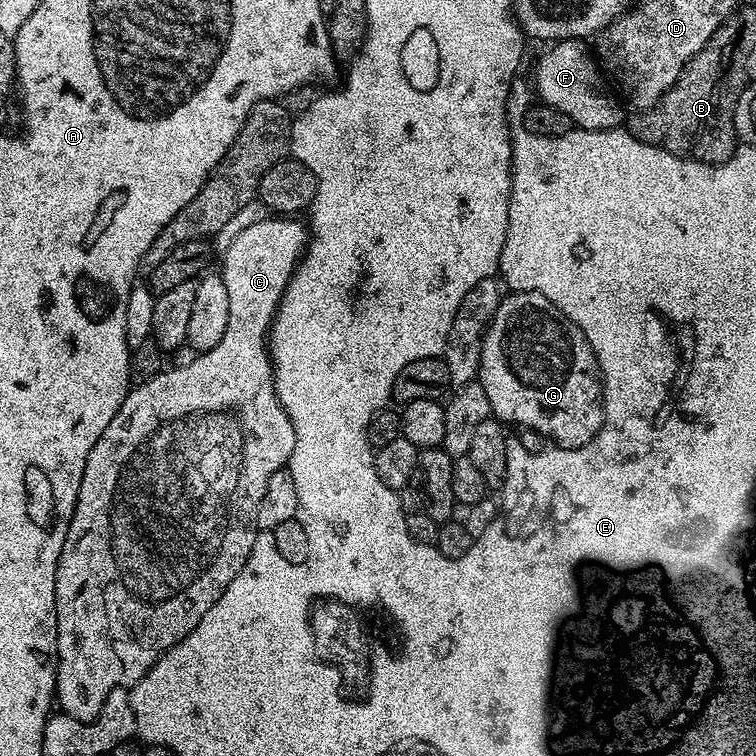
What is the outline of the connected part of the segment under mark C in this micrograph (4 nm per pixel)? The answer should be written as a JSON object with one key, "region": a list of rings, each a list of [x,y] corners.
{"region":[[[267,218],[249,226],[242,234],[234,238],[228,248],[223,249],[224,265],[218,268],[218,275],[226,282],[226,294],[230,297],[230,322],[226,322],[226,334],[222,334],[222,342],[208,352],[199,353],[189,364],[180,364],[177,368],[168,368],[157,376],[149,378],[129,391],[128,397],[122,402],[118,414],[102,430],[98,442],[90,450],[90,458],[86,458],[86,470],[82,470],[82,486],[78,486],[78,502],[74,506],[72,521],[66,534],[66,542],[62,546],[62,554],[56,571],[56,637],[58,638],[58,654],[56,655],[56,694],[55,699],[62,707],[63,715],[72,716],[75,720],[94,720],[100,715],[102,706],[115,688],[128,688],[137,684],[143,676],[156,665],[161,656],[166,655],[172,647],[198,622],[202,622],[202,614],[222,598],[226,586],[238,578],[238,570],[246,566],[246,558],[250,558],[250,550],[254,550],[254,538],[258,531],[256,515],[258,502],[262,502],[262,494],[266,494],[266,486],[270,477],[287,465],[292,456],[296,435],[294,426],[282,406],[272,381],[272,358],[268,355],[268,332],[272,329],[272,321],[280,308],[280,299],[296,272],[296,266],[304,255],[310,232],[296,218]]]}

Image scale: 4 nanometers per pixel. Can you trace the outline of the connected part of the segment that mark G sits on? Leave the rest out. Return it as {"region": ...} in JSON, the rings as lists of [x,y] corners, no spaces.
{"region":[[[509,291],[501,299],[494,318],[488,323],[488,329],[482,342],[482,358],[480,359],[480,375],[478,382],[486,390],[486,398],[490,398],[492,416],[505,425],[521,424],[524,428],[533,428],[540,436],[549,436],[553,445],[561,448],[581,448],[592,441],[600,432],[604,424],[604,382],[600,375],[600,367],[596,361],[594,350],[590,342],[584,336],[584,332],[578,325],[567,320],[564,315],[546,298],[538,292],[513,292]]]}

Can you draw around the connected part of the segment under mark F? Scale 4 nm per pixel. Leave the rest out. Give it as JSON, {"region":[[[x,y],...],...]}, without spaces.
{"region":[[[557,40],[545,47],[548,49],[536,64],[536,92],[540,95],[537,97],[543,103],[554,106],[554,110],[562,110],[575,127],[595,132],[619,129],[621,101],[616,101],[612,97],[613,89],[604,85],[601,65],[593,49],[586,45],[584,40]]]}

